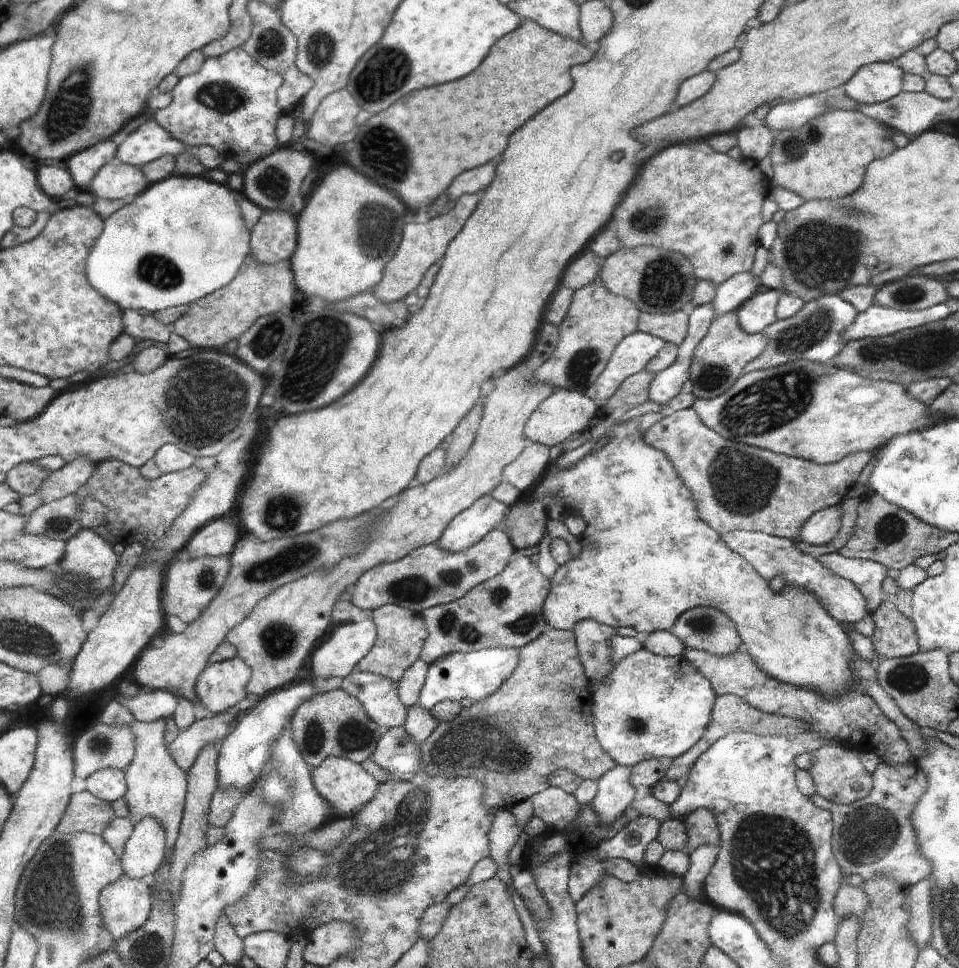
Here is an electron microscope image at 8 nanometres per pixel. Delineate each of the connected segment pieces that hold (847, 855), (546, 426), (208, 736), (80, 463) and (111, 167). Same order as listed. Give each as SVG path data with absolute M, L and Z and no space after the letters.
M881 761L873 772L875 787L872 792L847 805L832 804L814 795L812 804L831 812L834 818L832 848L844 876L856 874L862 880L874 876L888 876L900 884L911 886L932 876L932 864L920 854L919 837L912 824L912 810L928 792L928 774L917 761L892 766Z
M557 389L554 394L539 404L534 414L527 420L526 438L529 442L538 442L547 446L569 442L570 434L584 431L590 424L590 420L596 416L599 405L586 392Z
M232 708L220 715L207 714L194 726L178 736L174 744L169 744L172 756L188 773L200 760L208 744L223 743L238 724L238 714L242 708Z
M80 458L67 463L64 468L52 473L52 476L44 482L39 494L52 501L77 494L92 480L97 465L92 458Z
M116 157L100 170L89 190L99 198L133 201L150 187L143 167L125 163Z

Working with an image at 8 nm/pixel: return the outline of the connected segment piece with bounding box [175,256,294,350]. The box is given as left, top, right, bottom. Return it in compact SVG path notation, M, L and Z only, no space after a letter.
M248 256L236 278L224 288L205 296L192 304L190 312L175 322L175 332L192 346L212 350L223 350L226 344L242 336L260 316L274 314L294 300L294 280L290 272L290 260L266 266L256 258Z

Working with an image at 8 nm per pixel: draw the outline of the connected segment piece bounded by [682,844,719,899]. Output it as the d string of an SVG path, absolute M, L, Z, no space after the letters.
M704 844L704 846L700 846L688 854L690 866L684 876L686 879L686 884L682 886L684 894L688 894L690 898L700 897L705 899L702 884L704 884L704 878L708 876L709 870L715 863L718 853L718 844L714 844L714 846L712 844Z

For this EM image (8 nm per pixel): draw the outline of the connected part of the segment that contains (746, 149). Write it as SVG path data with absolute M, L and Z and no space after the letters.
M768 126L744 127L737 132L737 145L742 158L755 160L757 163L771 154L776 133Z

